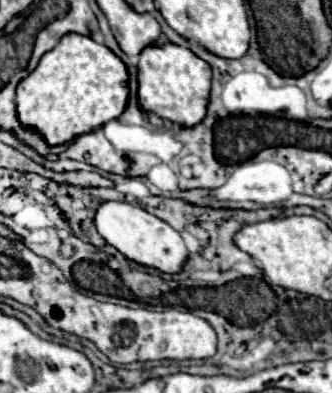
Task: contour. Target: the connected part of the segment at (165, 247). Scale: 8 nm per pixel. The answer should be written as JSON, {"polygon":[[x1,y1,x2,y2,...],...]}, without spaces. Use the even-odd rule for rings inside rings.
{"polygon":[[119,201,101,203,101,207,97,209,97,215,95,215,95,225,97,225,99,235,109,245,113,245,127,259,131,259,139,265,155,267,163,273,181,273,183,265,189,259,189,251,187,251,181,235,171,225,161,221,159,217,155,217,135,205,119,203]]}

